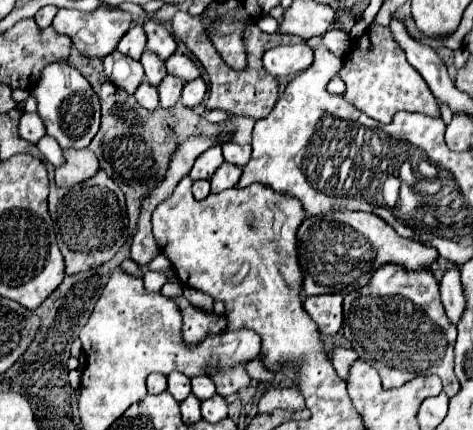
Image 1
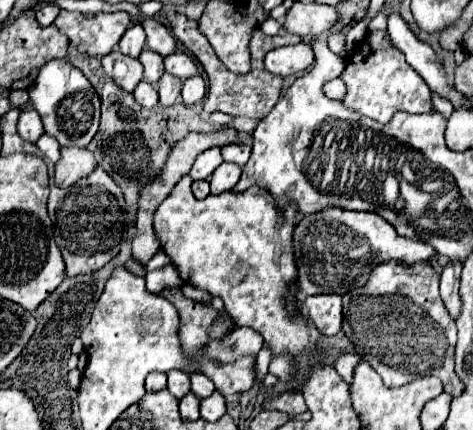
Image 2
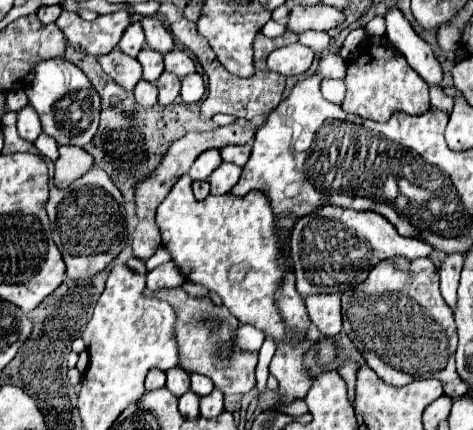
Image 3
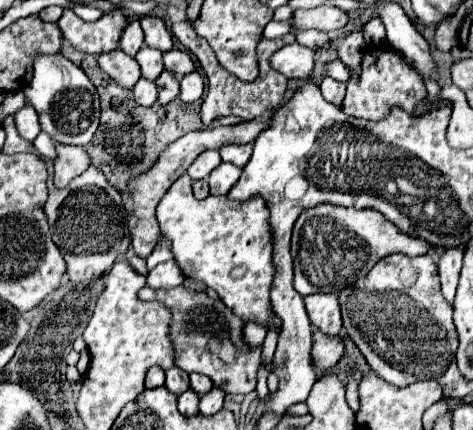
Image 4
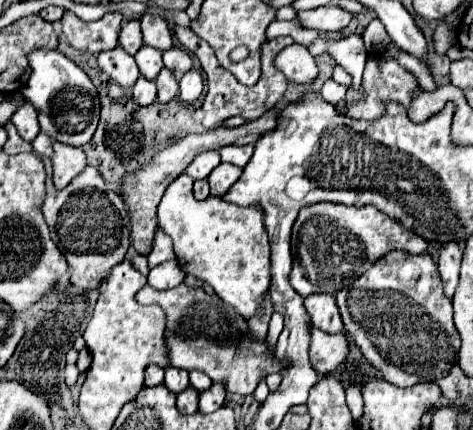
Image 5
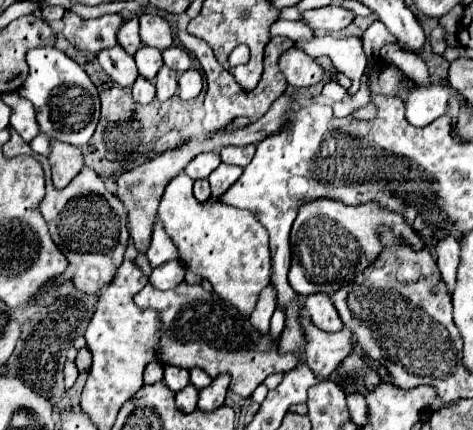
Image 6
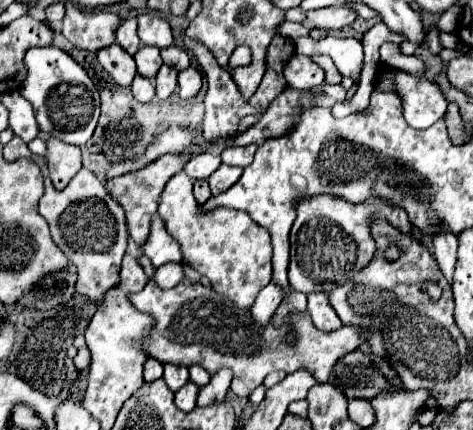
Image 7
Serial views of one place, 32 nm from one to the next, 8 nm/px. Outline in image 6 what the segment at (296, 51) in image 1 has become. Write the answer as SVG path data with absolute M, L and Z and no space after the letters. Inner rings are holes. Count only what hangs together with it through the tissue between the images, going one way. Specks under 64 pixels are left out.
M296 46L282 54L280 68L282 68L282 74L286 76L288 84L294 88L314 86L322 80L322 74L324 74L324 70L316 64L316 60L310 58L308 54L304 54L302 50L298 50Z

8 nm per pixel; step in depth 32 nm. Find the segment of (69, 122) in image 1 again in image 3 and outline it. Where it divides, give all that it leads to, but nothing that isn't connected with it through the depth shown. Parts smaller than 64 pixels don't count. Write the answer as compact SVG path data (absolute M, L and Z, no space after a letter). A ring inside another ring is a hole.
M48 58L40 60L34 70L34 80L24 88L30 104L40 116L42 130L52 136L58 144L86 146L98 128L100 118L100 98L86 74L68 62L66 58Z

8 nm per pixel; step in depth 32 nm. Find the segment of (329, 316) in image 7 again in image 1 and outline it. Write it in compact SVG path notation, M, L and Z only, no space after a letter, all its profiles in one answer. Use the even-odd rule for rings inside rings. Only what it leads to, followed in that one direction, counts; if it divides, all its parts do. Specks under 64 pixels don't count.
M340 294L308 296L304 300L304 310L316 322L320 334L336 334L342 328L342 296Z

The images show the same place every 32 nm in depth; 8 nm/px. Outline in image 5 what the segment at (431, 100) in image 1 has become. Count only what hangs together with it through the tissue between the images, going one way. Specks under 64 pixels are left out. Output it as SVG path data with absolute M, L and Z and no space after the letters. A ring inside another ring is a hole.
M370 56L366 62L366 68L364 68L362 86L358 90L354 90L352 86L348 88L348 94L346 94L348 116L362 118L362 120L376 120L376 116L380 116L380 112L384 112L384 100L396 100L408 108L408 104L416 92L420 92L416 78L410 72L406 72L396 60L386 58L386 56ZM360 94L364 94L364 100L358 100Z

